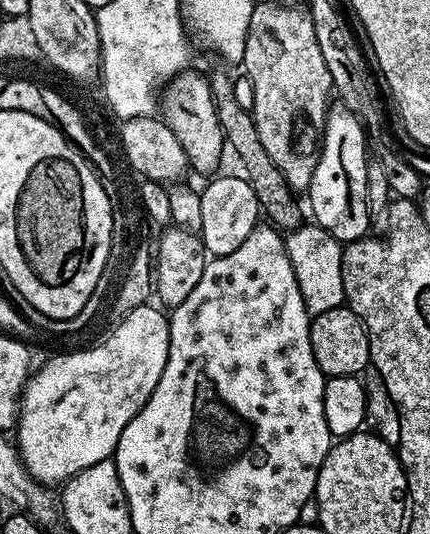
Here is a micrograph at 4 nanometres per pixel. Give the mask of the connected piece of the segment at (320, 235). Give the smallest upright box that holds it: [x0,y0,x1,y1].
[284,221,345,317]

